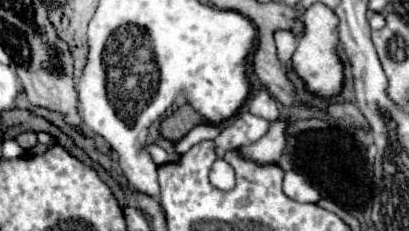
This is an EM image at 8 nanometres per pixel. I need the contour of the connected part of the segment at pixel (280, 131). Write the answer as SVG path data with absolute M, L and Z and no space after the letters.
M278 118L278 120L270 122L268 134L264 138L260 138L256 144L242 146L240 154L258 164L278 162L282 156L282 150L286 146L286 120L288 118Z

